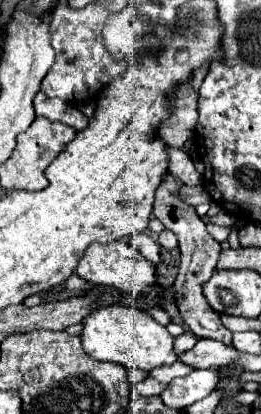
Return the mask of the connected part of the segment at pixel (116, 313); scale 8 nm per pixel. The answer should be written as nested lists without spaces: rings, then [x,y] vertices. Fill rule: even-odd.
[[[125,304],[107,306],[91,312],[91,316],[83,320],[81,340],[85,352],[95,360],[121,364],[125,368],[151,372],[153,368],[169,366],[177,360],[177,354],[173,352],[173,336],[167,332],[167,328],[155,322],[147,312]]]

